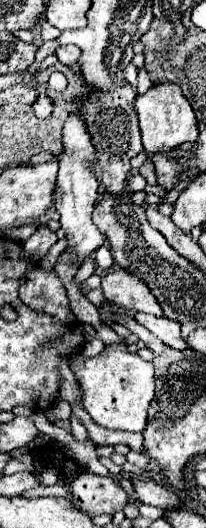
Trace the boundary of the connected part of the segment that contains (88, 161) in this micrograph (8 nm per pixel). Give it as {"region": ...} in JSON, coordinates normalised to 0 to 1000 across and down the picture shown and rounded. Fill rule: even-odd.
{"region":[[[340,216],[340,223],[320,227],[301,273],[311,273],[311,288],[282,295],[291,322],[282,322],[262,379],[272,379],[272,398],[291,405],[301,436],[320,439],[330,451],[330,466],[369,466],[379,489],[408,492],[456,473],[515,462],[515,447],[447,420],[456,383],[476,375],[476,341],[466,330],[447,330],[447,314],[466,311],[466,284],[437,265],[427,239],[408,223],[388,223],[388,216]]]}

